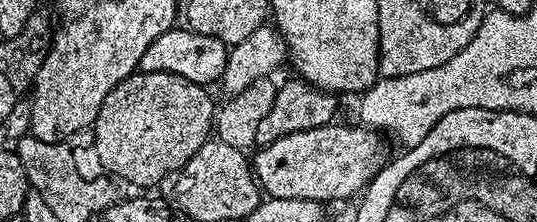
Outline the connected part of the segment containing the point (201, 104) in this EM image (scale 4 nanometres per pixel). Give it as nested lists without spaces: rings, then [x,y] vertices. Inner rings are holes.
[[[166,72],[131,73],[107,98],[99,110],[96,122],[91,125],[93,133],[92,151],[110,176],[134,184],[137,188],[160,185],[167,177],[180,172],[181,167],[211,139],[215,128],[215,103],[209,97],[208,87],[191,82],[179,74]]]

